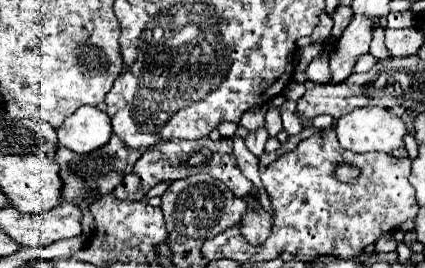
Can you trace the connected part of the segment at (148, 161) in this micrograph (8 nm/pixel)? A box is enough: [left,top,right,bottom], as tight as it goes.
[114,136,254,202]

